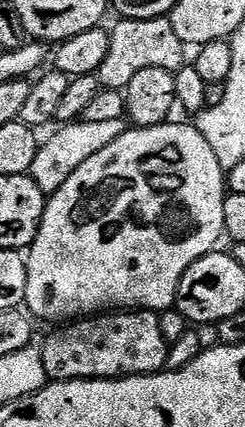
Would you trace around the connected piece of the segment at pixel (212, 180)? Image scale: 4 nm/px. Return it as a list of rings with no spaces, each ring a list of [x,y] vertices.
[[[170,120],[164,126],[143,126],[126,129],[103,152],[95,152],[91,160],[83,160],[65,183],[48,195],[43,212],[43,220],[32,246],[27,250],[27,296],[25,306],[34,319],[42,318],[52,324],[68,324],[83,318],[92,318],[106,312],[128,312],[130,310],[162,310],[174,309],[177,301],[177,289],[183,276],[205,254],[214,253],[218,249],[217,241],[225,234],[223,220],[223,204],[227,193],[227,174],[221,169],[219,160],[215,160],[215,152],[211,152],[211,144],[203,140],[196,125],[180,126],[176,120]]]

